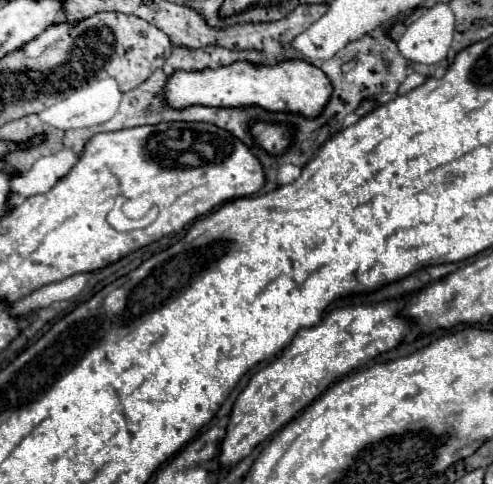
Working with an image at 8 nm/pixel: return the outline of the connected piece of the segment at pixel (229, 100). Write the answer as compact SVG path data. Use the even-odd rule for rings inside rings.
M286 59L276 65L258 65L250 61L234 61L216 69L202 71L174 71L164 87L164 105L184 109L192 105L202 107L262 107L270 113L296 113L314 119L322 113L332 95L332 83L318 67L304 59Z

